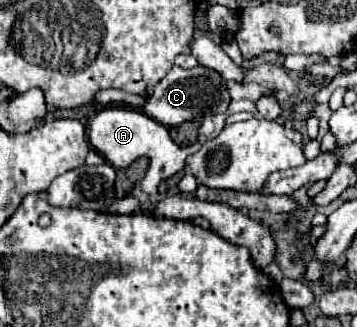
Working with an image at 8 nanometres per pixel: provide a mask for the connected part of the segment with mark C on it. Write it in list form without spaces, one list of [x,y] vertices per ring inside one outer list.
[[[175,65],[157,83],[153,95],[145,101],[143,113],[147,117],[153,117],[155,121],[161,121],[161,125],[179,127],[185,121],[193,121],[193,119],[213,117],[213,115],[225,113],[229,101],[231,101],[231,97],[229,97],[227,83],[223,81],[223,77],[217,71],[205,69],[203,65],[197,65],[193,69],[181,69],[181,67]]]

